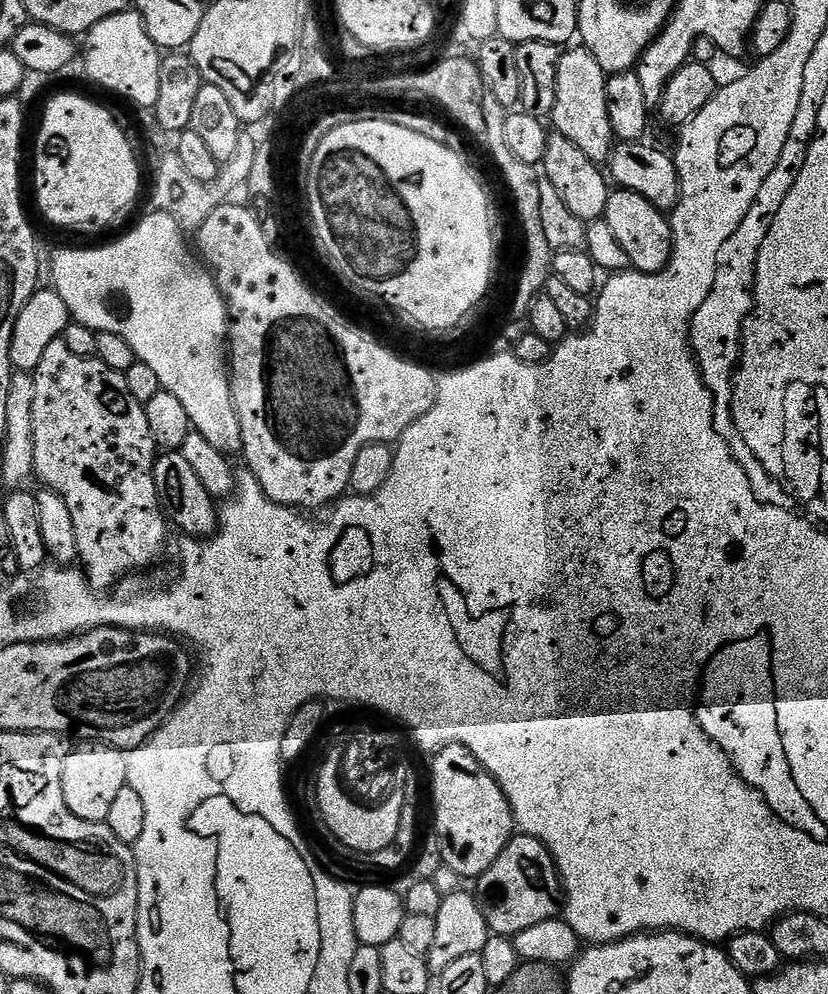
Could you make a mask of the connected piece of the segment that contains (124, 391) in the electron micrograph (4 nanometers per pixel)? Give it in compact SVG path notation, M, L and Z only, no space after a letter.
M61 338L61 339L58 339L58 340L55 340L55 341L54 341L54 342L50 342L50 347L48 347L48 348L47 348L47 349L46 349L46 351L45 351L45 352L44 352L44 353L43 353L43 354L42 354L42 362L38 362L38 366L37 366L37 367L36 367L36 370L35 370L35 373L34 373L34 466L35 466L35 467L36 467L36 475L35 475L35 479L36 479L36 480L37 480L37 481L39 481L39 480L41 480L41 481L40 481L40 482L39 482L39 483L40 483L40 484L41 484L41 485L43 485L43 487L45 487L45 488L49 488L49 489L50 489L50 490L54 490L54 494L58 494L58 495L59 495L59 496L60 496L60 497L61 497L61 498L62 498L62 502L66 502L66 507L67 507L67 508L69 508L69 510L70 510L70 519L72 519L72 520L73 520L73 521L74 521L74 535L75 535L75 536L77 536L77 537L78 537L78 552L77 552L77 557L78 557L78 560L79 560L79 563L80 563L80 564L81 564L81 565L82 565L82 571L83 571L83 573L84 573L84 575L85 575L85 576L87 576L87 577L88 577L88 584L89 584L89 585L90 585L90 586L91 586L91 587L92 587L92 588L93 588L93 589L94 589L94 591L95 591L95 592L96 592L96 593L98 593L98 594L104 594L104 593L107 593L107 592L108 592L108 591L109 591L109 590L112 590L112 589L108 589L108 590L107 590L107 588L112 588L112 587L114 587L114 586L115 586L115 584L116 584L116 583L118 583L118 582L119 582L119 580L120 580L120 579L122 579L122 578L123 578L123 576L128 576L128 575L130 575L130 574L131 574L131 572L136 572L136 571L138 571L138 570L139 570L139 568L148 568L148 567L150 567L150 566L151 566L151 564L156 564L156 563L158 563L158 562L159 562L159 560L160 560L160 555L162 555L162 554L163 554L163 552L164 552L164 547L166 547L166 546L167 546L167 544L168 544L168 528L169 528L169 529L170 529L170 524L169 524L169 521L168 521L168 520L167 520L167 519L166 519L166 513L165 513L165 511L164 511L164 509L163 509L163 507L162 507L162 505L161 505L161 503L160 503L160 495L159 495L159 494L158 494L158 490L157 490L157 489L156 489L156 483L155 483L155 482L154 482L154 466L155 466L155 465L156 465L156 457L157 457L157 455L158 455L158 449L157 449L157 446L156 446L156 443L155 443L155 442L154 442L154 434L150 434L150 422L146 422L146 410L145 410L145 409L144 409L144 405L143 405L143 404L140 404L140 403L139 403L139 402L138 402L138 398L134 398L134 394L130 394L130 386L126 386L126 378L125 378L125 377L124 377L124 373L122 373L122 372L115 372L115 371L114 371L114 370L110 370L110 366L106 366L106 365L105 365L105 364L104 364L104 363L102 363L102 362L101 362L101 360L97 360L97 359L95 359L95 358L93 358L93 359L91 359L91 360L87 360L87 359L86 359L86 358L78 358L78 354L70 354L70 346L66 346L66 342L65 342L65 341L64 341L64 340L63 340L63 339L62 339L62 338Z

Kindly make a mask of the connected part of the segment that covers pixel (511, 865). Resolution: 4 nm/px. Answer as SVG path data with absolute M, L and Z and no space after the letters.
M513 835L512 840L498 854L498 862L490 866L475 881L474 895L488 923L489 933L513 937L538 926L538 922L555 920L561 915L564 885L560 883L560 872L550 850L533 836Z

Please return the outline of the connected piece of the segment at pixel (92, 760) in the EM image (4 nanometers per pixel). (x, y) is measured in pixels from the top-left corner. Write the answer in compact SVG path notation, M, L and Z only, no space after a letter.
M80 742L77 745L77 748L73 747L69 751L62 766L62 798L66 798L68 814L73 821L83 822L88 826L100 826L107 821L116 795L128 787L128 752L122 748L115 748L112 744Z

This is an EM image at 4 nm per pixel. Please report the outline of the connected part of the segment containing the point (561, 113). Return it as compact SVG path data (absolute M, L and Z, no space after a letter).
M583 46L569 47L558 62L558 90L550 124L557 132L561 132L586 158L604 162L611 157L614 137L610 126L610 114L606 111L606 82L608 76L598 66L598 58L590 54Z

